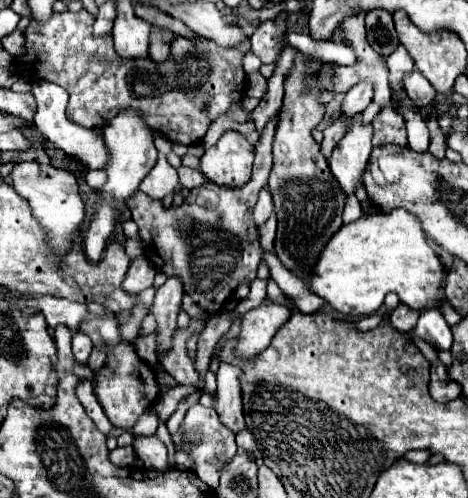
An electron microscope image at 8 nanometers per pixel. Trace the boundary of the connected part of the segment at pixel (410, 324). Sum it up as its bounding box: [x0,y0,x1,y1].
[390,304,420,332]

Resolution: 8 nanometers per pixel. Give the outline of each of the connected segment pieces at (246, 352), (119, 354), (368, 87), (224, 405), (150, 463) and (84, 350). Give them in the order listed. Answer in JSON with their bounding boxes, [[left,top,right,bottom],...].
[[234,304,290,360],[94,342,160,428],[342,80,374,118],[214,364,244,434],[132,436,168,470],[72,332,92,364]]

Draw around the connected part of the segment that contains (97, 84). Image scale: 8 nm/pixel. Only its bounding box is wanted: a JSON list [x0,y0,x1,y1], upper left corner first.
[14,10,250,146]

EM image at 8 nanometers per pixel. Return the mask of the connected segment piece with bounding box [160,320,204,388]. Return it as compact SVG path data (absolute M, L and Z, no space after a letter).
M190 320L190 326L186 330L176 330L174 342L172 342L172 350L166 356L160 356L160 364L180 384L204 388L204 382L198 378L198 372L194 370L194 360L190 360L190 356L186 352L188 338L192 336L194 330L202 330L202 328L204 328L204 320Z

